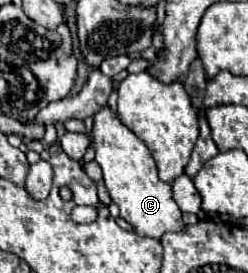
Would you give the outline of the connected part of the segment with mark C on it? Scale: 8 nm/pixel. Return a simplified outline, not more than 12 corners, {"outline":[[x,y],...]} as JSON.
{"outline":[[115,110],[93,114],[95,162],[137,234],[181,232],[171,184]]}

